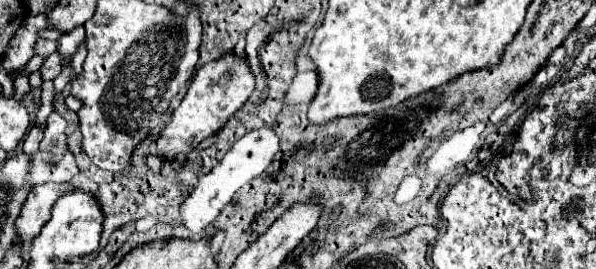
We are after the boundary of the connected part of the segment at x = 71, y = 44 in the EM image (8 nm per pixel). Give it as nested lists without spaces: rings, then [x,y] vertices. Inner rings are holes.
[[[80,25],[80,27],[72,29],[68,35],[60,37],[58,51],[60,51],[62,59],[66,59],[66,57],[72,57],[72,55],[76,53],[76,49],[78,49],[78,45],[80,45],[82,41],[84,41],[84,25]]]

